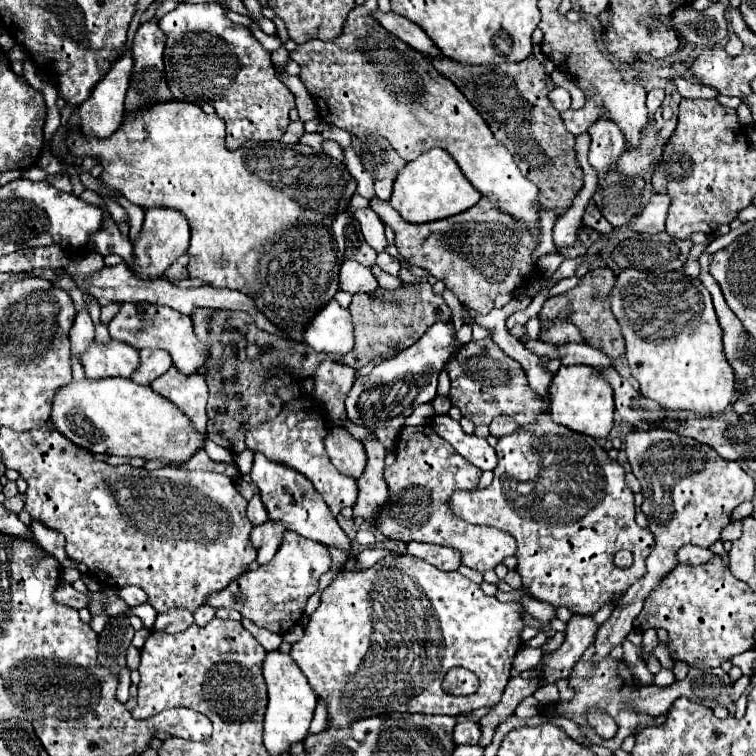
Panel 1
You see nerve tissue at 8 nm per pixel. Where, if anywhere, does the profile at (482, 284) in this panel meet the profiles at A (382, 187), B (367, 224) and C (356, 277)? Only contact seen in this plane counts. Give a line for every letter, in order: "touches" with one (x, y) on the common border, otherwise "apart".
A: touches (381, 199)
B: touches (376, 214)
C: apart

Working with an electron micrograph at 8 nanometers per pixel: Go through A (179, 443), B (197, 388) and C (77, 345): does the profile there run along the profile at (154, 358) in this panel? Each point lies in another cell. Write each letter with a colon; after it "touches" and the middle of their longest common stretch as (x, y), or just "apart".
A: touches (139, 383)
B: touches (160, 375)
C: apart

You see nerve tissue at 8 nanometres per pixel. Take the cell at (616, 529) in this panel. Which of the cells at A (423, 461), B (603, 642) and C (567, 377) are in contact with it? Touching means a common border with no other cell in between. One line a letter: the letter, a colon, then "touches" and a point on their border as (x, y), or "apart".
A: touches (479, 524)
B: touches (645, 561)
C: touches (569, 427)

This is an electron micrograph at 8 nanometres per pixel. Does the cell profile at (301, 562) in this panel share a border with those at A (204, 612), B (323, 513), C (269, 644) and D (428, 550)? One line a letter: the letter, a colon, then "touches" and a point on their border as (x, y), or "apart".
A: touches (211, 606)
B: touches (307, 537)
C: touches (261, 627)
D: apart

